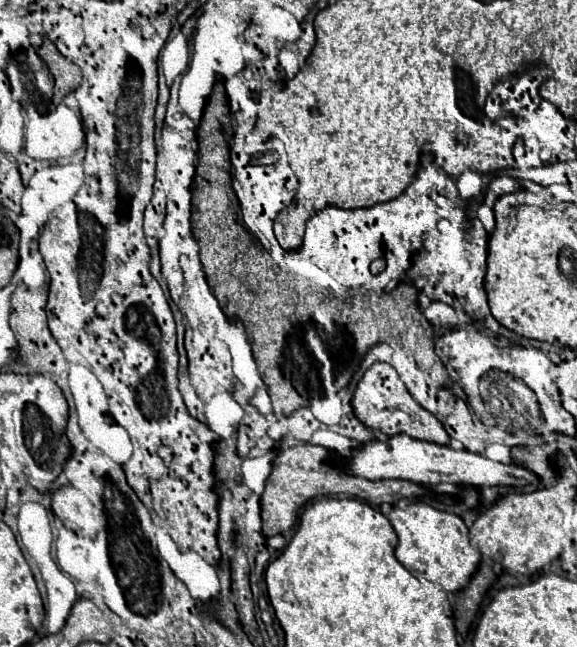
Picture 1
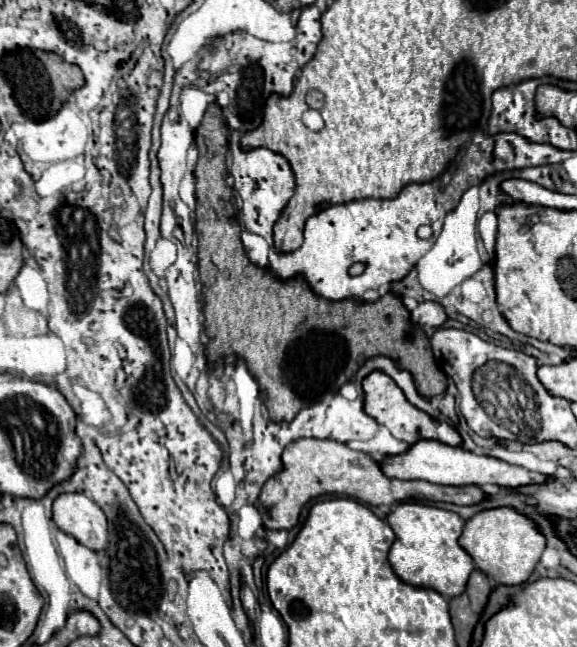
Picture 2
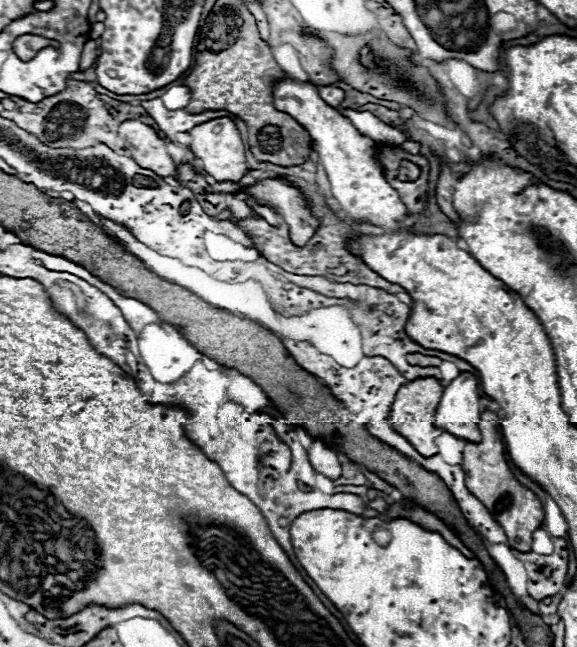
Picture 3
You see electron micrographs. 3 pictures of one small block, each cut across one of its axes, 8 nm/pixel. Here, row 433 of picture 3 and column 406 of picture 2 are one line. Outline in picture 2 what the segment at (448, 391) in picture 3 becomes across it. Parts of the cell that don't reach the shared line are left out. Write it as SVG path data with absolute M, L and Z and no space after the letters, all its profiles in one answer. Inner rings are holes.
M418 440L406 452L384 456L378 462L378 466L390 478L426 480L432 484L448 484L448 486L496 484L496 486L504 486L504 488L516 488L522 484L532 484L532 482L540 484L540 482L548 480L548 476L544 476L540 472L530 472L522 466L512 466L512 464L506 464L492 456L478 456L470 450L464 450L462 446L448 446L448 444L436 442L436 440Z

